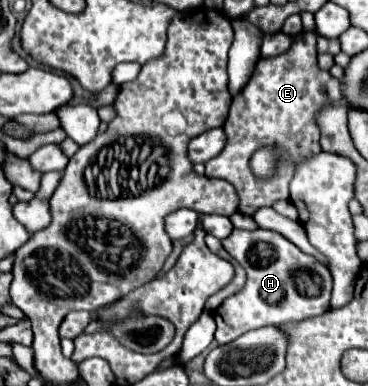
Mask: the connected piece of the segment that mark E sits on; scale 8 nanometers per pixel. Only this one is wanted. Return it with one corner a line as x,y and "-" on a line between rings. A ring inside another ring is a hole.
301,32
289,52
275,58
259,58
249,82
233,96
229,116
223,124
227,134
225,150
205,164
205,174
231,182
239,194
237,212
253,216
263,206
273,206
277,200
289,198
289,182
295,168
313,154
321,152
317,114
325,104
341,102
341,82
317,64
317,34
-
275,146
279,152
279,172
269,180
257,178
251,172
249,160
255,150

